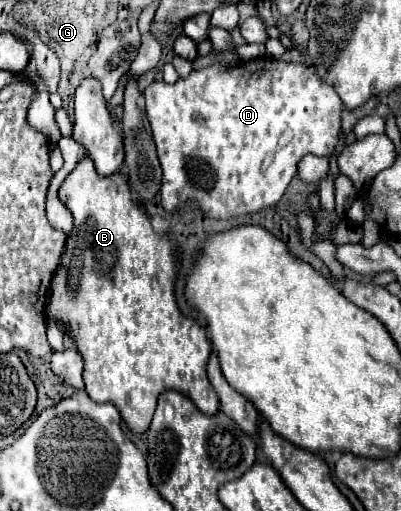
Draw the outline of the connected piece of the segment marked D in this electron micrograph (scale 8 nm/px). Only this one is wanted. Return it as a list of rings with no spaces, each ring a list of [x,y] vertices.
[[[276,58],[254,60],[254,72],[244,66],[210,64],[192,70],[190,76],[174,84],[154,80],[146,90],[146,114],[154,132],[158,160],[162,164],[162,206],[168,214],[178,214],[186,204],[194,204],[210,218],[232,218],[272,208],[286,192],[302,156],[332,156],[342,124],[342,100],[332,86],[316,76],[312,66],[284,62]]]

